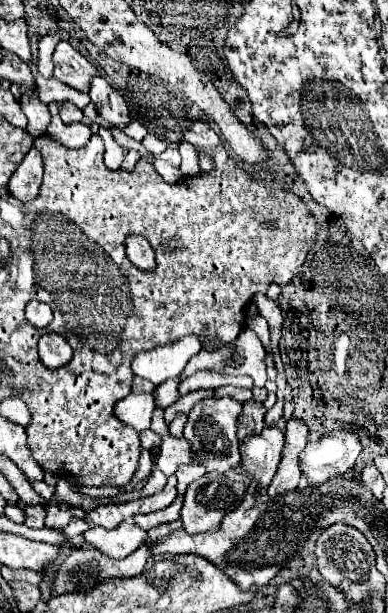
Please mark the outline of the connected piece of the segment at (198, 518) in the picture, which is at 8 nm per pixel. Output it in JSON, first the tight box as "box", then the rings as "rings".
{"box":[181,473,247,535],"rings":[[[207,473],[201,479],[193,481],[185,493],[185,503],[181,509],[183,529],[189,535],[205,533],[205,531],[217,531],[221,527],[221,519],[225,517],[225,513],[229,513],[241,505],[245,491],[247,491],[247,487],[243,483],[231,481],[229,477],[217,475],[217,473]]]}

